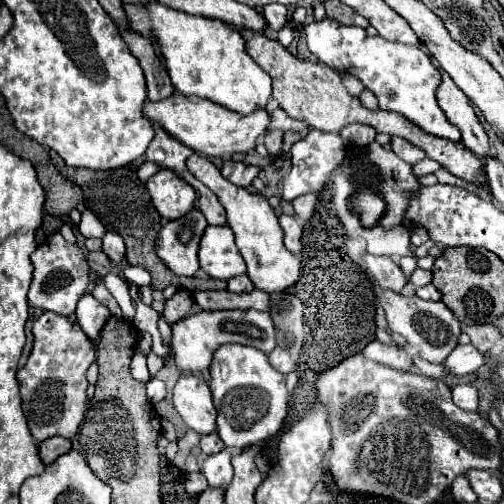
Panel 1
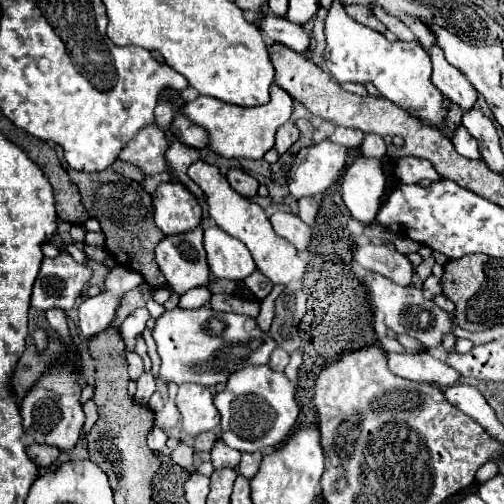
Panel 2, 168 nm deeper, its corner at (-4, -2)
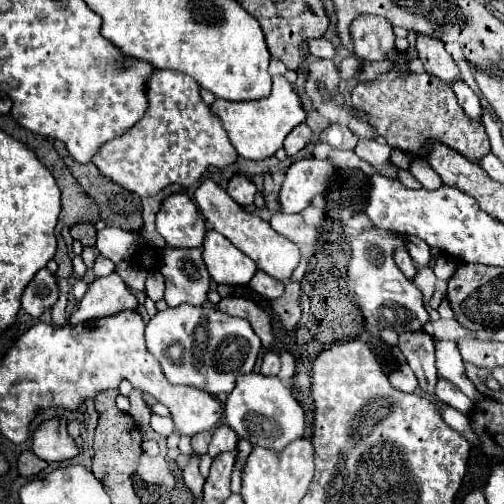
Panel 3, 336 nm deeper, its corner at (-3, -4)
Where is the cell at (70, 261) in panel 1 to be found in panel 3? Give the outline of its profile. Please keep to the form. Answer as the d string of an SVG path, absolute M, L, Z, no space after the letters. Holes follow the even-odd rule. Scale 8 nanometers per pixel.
M41 269L31 283L25 287L21 305L29 317L39 317L45 309L51 309L59 297L59 287L55 275L47 269Z

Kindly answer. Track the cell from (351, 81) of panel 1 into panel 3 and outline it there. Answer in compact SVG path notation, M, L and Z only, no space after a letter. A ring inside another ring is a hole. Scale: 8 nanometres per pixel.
M387 71L377 77L379 81L359 83L351 93L355 113L363 113L377 135L383 135L387 143L405 153L425 155L427 141L439 141L449 149L463 153L469 161L479 163L485 153L491 153L491 143L481 121L471 121L461 105L455 101L453 89L431 77L429 73L395 73Z

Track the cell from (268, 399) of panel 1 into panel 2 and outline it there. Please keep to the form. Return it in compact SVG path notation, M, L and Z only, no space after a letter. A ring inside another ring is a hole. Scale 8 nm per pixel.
M256 365L256 367L244 367L236 373L230 375L224 393L216 393L214 397L214 405L222 415L222 441L238 451L246 451L246 453L254 453L254 451L266 451L272 449L280 443L284 443L290 435L292 425L298 419L298 403L294 399L294 385L290 383L290 379L284 373L272 371L268 365Z

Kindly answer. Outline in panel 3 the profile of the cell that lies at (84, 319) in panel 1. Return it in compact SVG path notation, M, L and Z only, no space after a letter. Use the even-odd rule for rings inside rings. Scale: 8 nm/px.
M111 273L107 277L95 279L89 285L69 321L71 325L77 325L89 319L109 317L123 309L137 309L137 299L135 293L123 283L123 279L117 273Z

